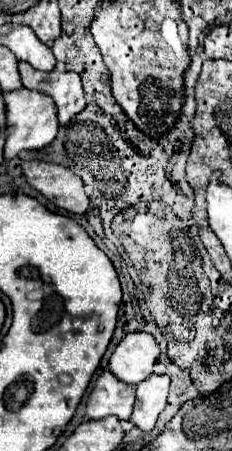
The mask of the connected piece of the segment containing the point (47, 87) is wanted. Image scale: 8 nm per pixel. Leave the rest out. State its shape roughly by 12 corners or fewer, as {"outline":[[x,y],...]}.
{"outline":[[20,61],[24,87],[48,93],[66,125],[86,105],[80,75],[36,71]]}

